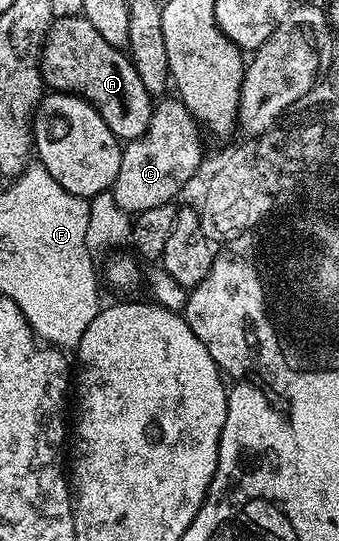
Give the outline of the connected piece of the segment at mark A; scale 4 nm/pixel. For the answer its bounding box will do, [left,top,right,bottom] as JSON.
[40,16,154,143]

